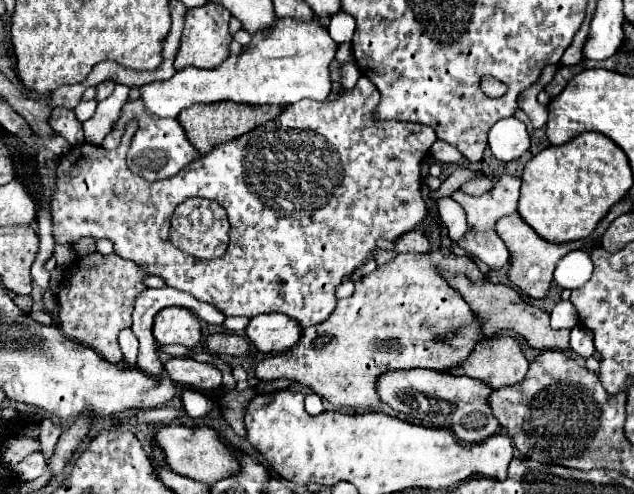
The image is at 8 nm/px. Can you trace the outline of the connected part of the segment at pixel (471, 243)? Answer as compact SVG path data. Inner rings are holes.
M501 174L497 184L493 186L493 190L489 190L487 194L483 196L469 196L461 190L455 190L451 194L451 198L455 202L459 202L463 206L463 210L467 212L467 224L469 224L469 230L465 232L465 236L457 242L463 250L471 252L477 260L481 260L483 264L487 264L489 268L503 268L509 260L509 250L505 248L503 240L493 232L493 224L507 216L507 214L513 214L517 210L517 200L519 200L519 186L521 186L521 180L519 176L513 176L513 174Z

